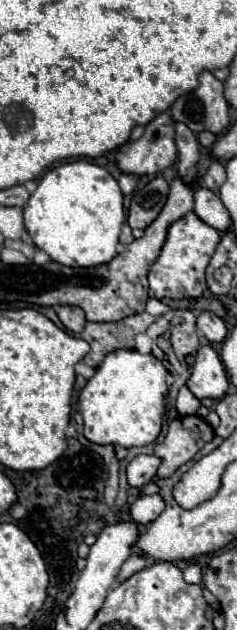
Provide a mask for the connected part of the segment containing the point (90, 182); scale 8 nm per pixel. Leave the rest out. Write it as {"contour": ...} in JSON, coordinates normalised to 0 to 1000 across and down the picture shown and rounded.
{"contour":[[[333,251],[211,267],[160,289],[152,305],[101,327],[101,352],[143,387],[270,422],[422,422],[489,406],[489,387],[523,356],[523,314],[464,273],[371,252]]]}

